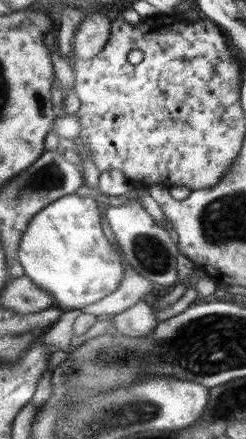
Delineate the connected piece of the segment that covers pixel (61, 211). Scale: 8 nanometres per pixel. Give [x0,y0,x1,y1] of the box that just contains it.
[18,194,125,313]

